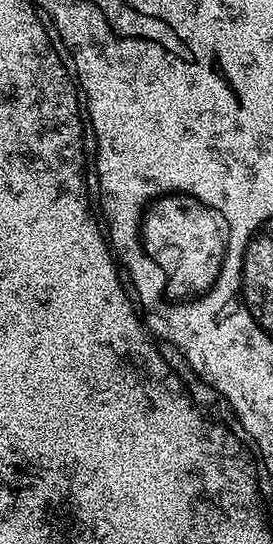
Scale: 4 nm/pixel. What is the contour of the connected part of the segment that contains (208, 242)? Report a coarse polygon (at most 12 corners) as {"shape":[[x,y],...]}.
{"shape":[[188,194],[154,198],[141,223],[150,256],[189,273],[173,300],[212,288],[225,259],[218,215]]}

